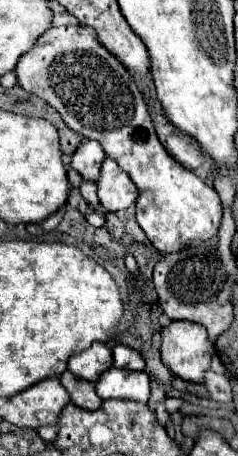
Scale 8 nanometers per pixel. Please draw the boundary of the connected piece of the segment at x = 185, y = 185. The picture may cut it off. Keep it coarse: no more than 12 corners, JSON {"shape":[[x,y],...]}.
{"shape":[[52,26],[18,84],[140,188],[162,254],[216,236],[214,186],[160,144],[88,26]]}

